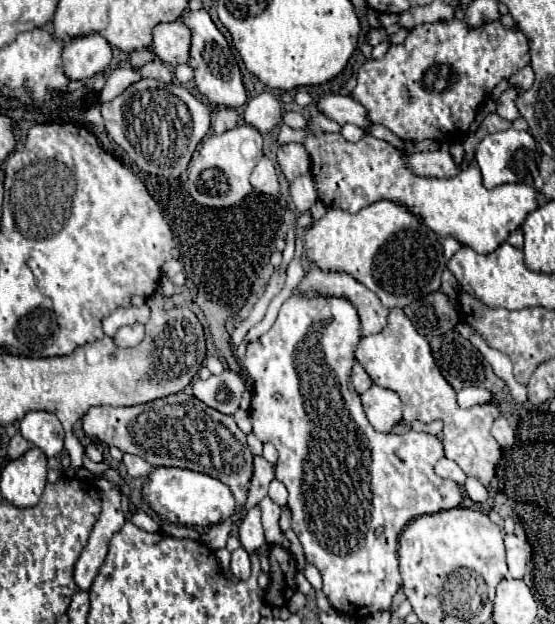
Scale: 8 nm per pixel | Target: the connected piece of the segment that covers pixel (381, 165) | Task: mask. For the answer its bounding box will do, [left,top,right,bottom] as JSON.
[301,131,537,253]

